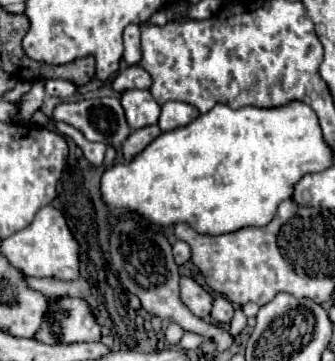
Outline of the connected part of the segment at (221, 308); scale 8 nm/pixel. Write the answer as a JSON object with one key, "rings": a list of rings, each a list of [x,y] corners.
{"rings":[[[216,297],[214,307],[212,307],[212,319],[220,325],[228,325],[232,321],[234,315],[234,307],[226,297]]]}

